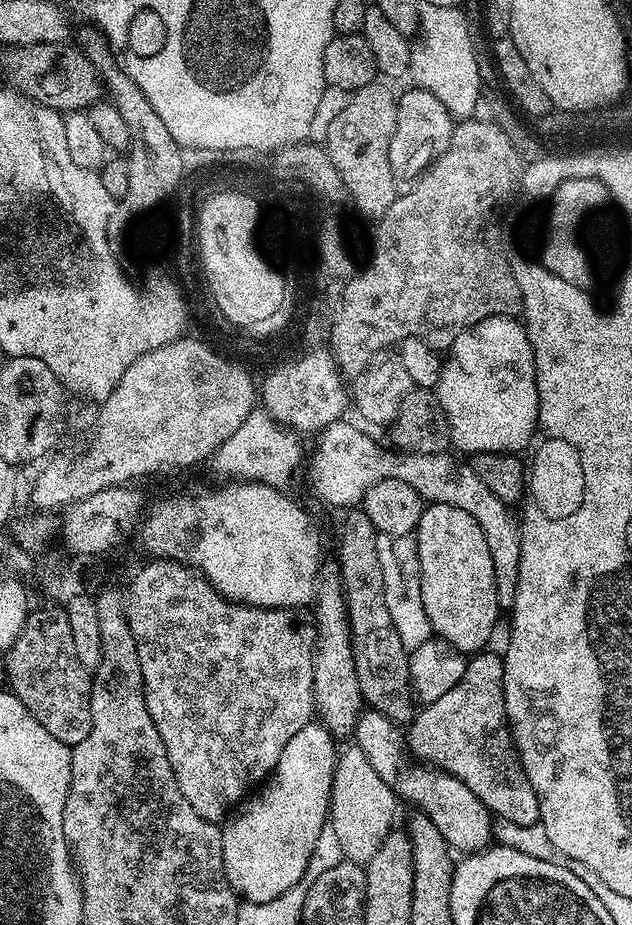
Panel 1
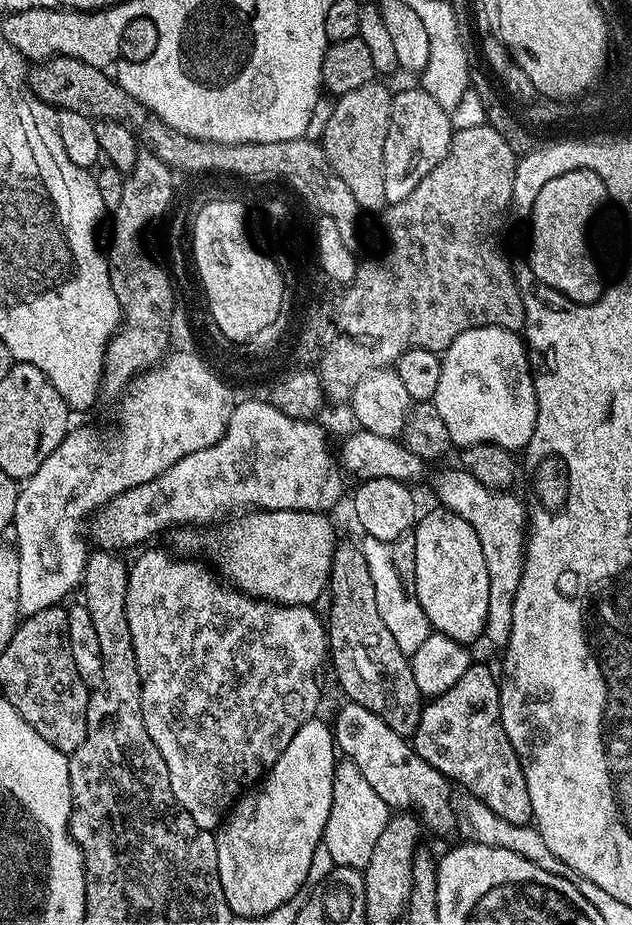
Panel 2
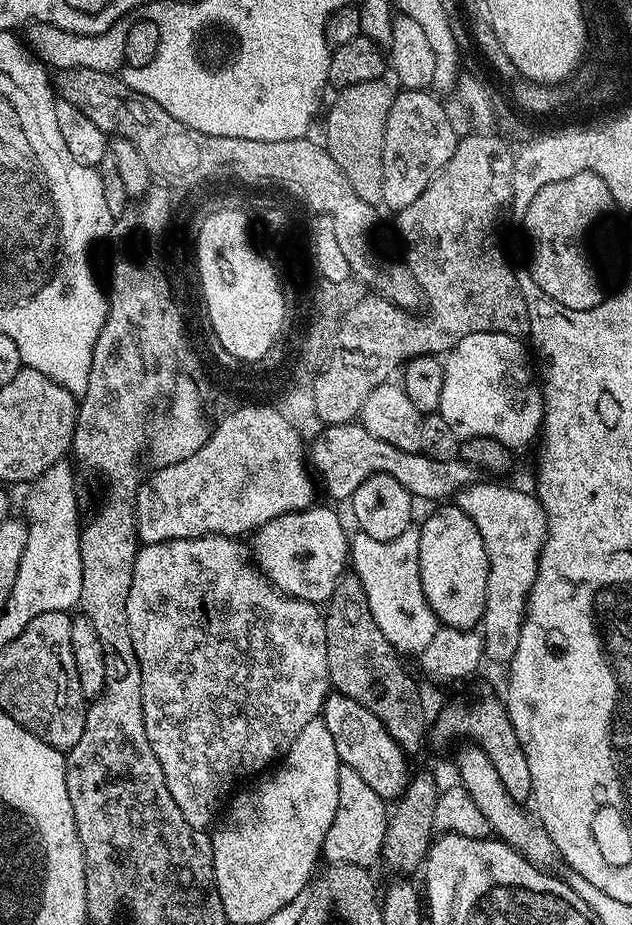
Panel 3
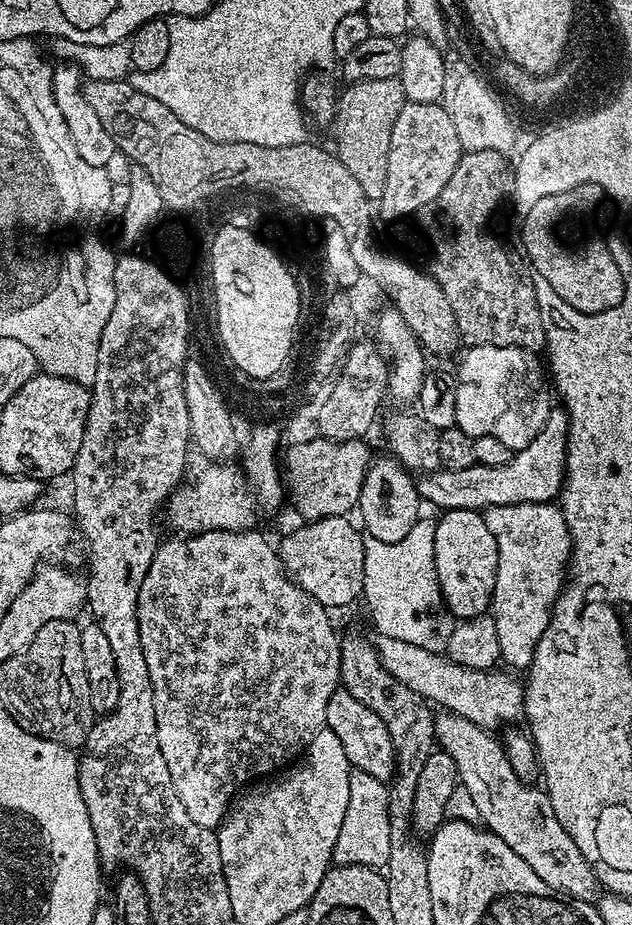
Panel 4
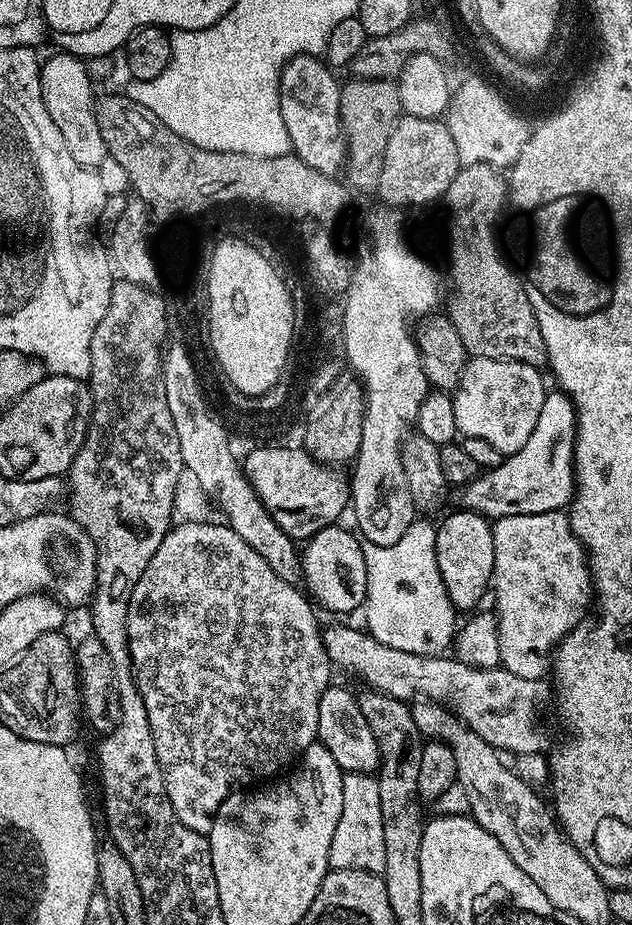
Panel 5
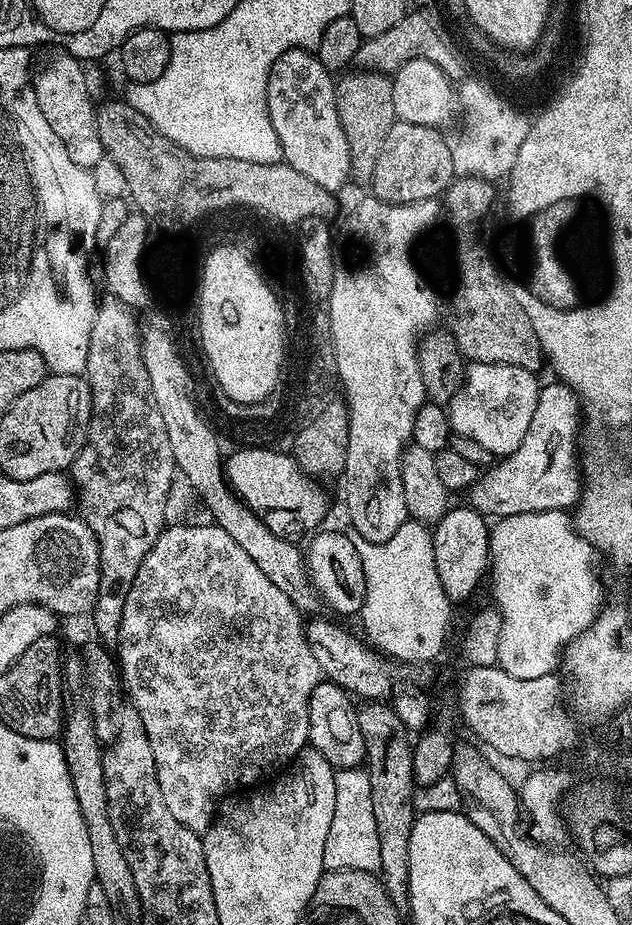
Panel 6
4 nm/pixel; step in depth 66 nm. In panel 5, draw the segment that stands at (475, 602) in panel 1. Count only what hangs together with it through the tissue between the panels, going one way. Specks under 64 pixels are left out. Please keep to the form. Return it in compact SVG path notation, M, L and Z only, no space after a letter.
M460 511L464 512L452 512L444 521L439 521L436 530L436 557L452 607L468 614L479 609L480 599L487 592L489 595L494 570L494 538L492 524L479 512Z

